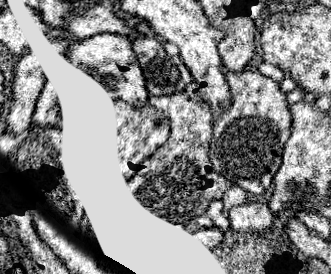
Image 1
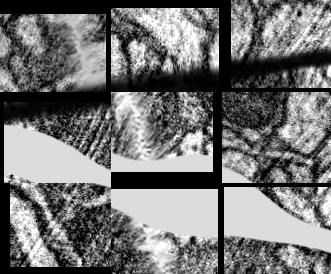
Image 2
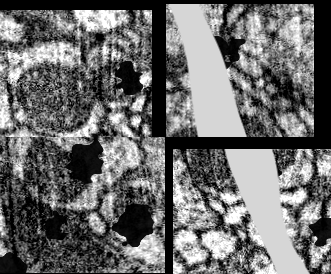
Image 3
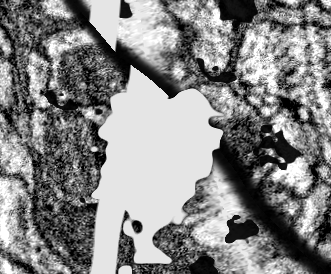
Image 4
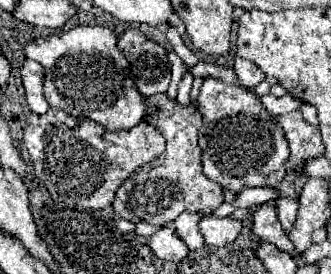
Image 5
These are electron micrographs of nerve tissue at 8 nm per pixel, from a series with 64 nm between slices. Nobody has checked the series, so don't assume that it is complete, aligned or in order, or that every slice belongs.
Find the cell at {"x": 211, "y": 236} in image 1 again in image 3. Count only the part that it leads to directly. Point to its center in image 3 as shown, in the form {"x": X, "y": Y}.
{"x": 146, "y": 248}

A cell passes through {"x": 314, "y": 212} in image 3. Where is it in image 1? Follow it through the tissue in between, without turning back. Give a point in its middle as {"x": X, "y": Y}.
{"x": 316, "y": 223}

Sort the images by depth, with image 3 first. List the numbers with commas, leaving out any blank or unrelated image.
3, 5, 4, 2, 1

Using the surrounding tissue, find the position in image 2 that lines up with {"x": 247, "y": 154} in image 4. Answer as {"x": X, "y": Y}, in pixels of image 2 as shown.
{"x": 264, "y": 104}

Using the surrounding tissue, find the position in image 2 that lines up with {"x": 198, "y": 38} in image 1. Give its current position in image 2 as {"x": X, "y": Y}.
{"x": 192, "y": 40}

